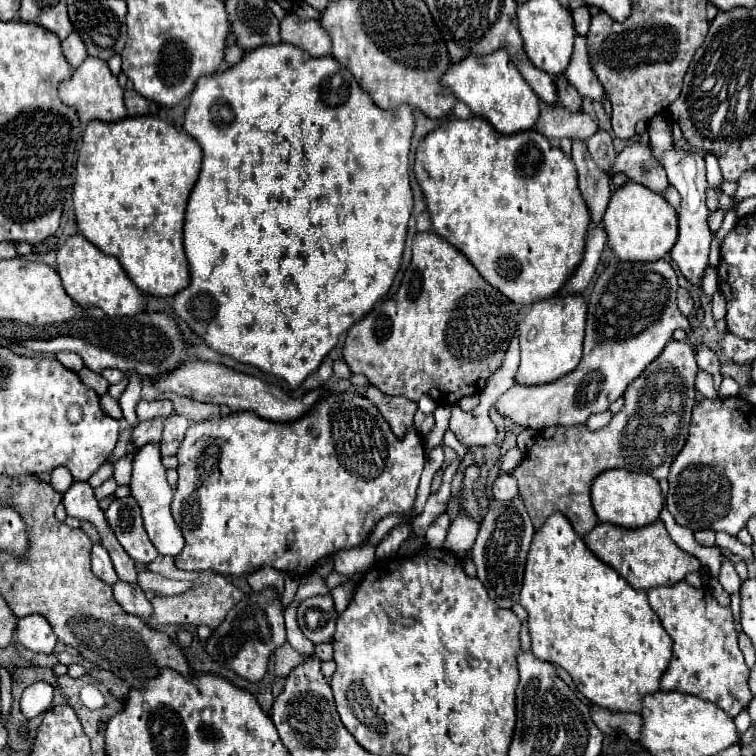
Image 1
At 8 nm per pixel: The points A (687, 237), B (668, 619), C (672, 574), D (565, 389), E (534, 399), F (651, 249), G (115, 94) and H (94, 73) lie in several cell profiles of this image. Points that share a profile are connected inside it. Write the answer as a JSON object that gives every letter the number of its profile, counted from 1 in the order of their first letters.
{"A":1,"B":2,"C":3,"D":4,"E":4,"F":5,"G":6,"H":6}

